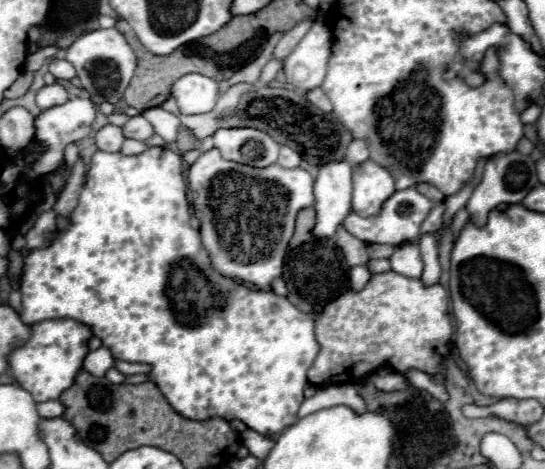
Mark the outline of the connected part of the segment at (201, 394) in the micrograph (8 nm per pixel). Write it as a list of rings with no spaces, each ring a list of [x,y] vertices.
[[[148,147],[144,153],[132,155],[132,157],[122,153],[96,151],[92,155],[92,163],[86,173],[86,183],[78,197],[78,205],[68,219],[70,219],[68,231],[58,233],[52,245],[48,245],[48,249],[30,251],[24,259],[24,273],[22,273],[22,287],[20,287],[20,293],[22,293],[20,317],[26,325],[42,323],[48,319],[74,319],[86,325],[102,341],[102,345],[110,349],[114,359],[152,365],[152,371],[148,373],[148,381],[152,381],[160,389],[160,393],[166,397],[166,401],[172,405],[172,409],[186,419],[192,419],[192,421],[206,421],[214,417],[220,417],[224,421],[238,419],[246,427],[254,429],[264,437],[276,437],[296,421],[298,409],[304,401],[304,389],[308,385],[306,373],[320,349],[314,337],[314,319],[310,313],[298,311],[286,297],[280,297],[272,291],[250,289],[234,281],[232,277],[220,275],[212,267],[210,255],[202,247],[200,233],[190,225],[190,203],[186,197],[186,183],[182,177],[180,155],[172,153],[166,147]]]

